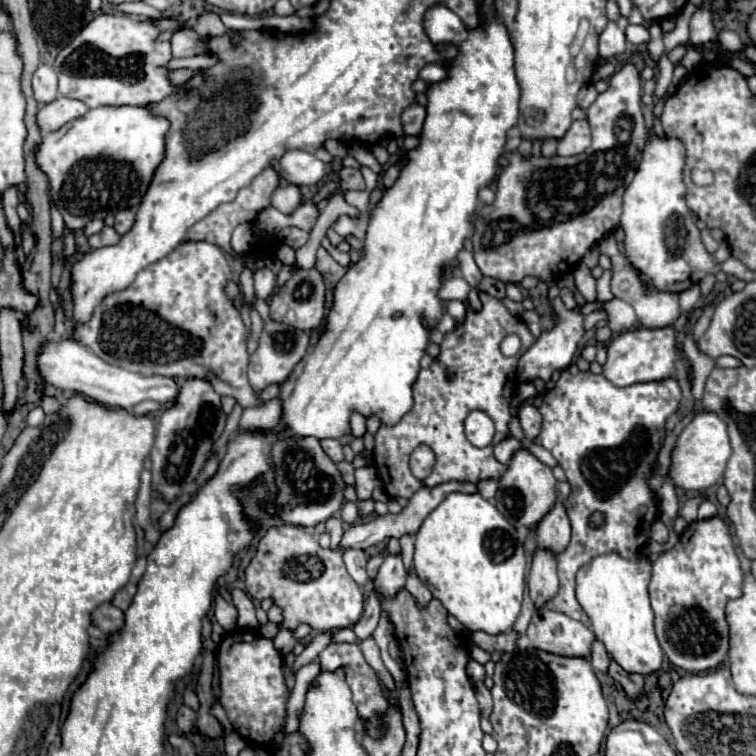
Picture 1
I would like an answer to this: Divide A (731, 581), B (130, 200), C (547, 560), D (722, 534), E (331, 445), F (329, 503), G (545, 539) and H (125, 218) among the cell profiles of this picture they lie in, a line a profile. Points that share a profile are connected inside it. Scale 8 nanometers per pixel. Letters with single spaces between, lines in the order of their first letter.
A D
B
C
E
F
G
H

